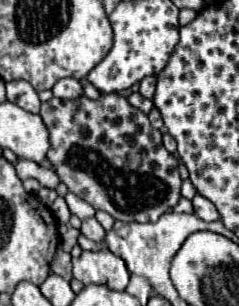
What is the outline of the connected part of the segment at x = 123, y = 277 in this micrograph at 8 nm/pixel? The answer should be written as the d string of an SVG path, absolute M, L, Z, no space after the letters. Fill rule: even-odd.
M110 250L82 252L80 258L74 258L72 276L84 286L106 284L112 290L126 290L130 280L126 262Z

